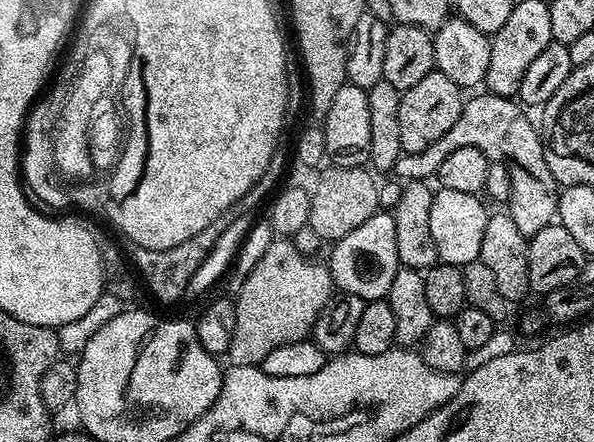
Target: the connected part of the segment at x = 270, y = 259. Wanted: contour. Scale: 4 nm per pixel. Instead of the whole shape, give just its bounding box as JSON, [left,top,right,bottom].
[226,238,331,366]

